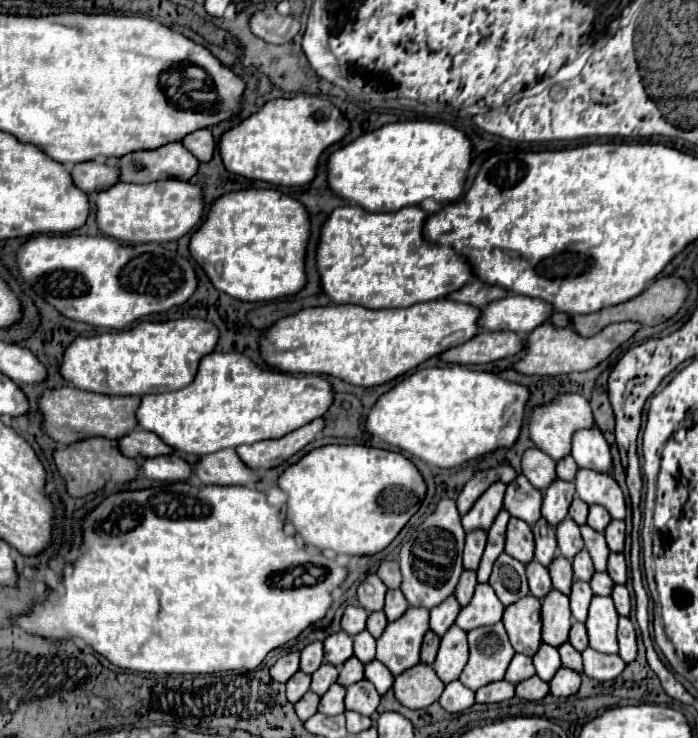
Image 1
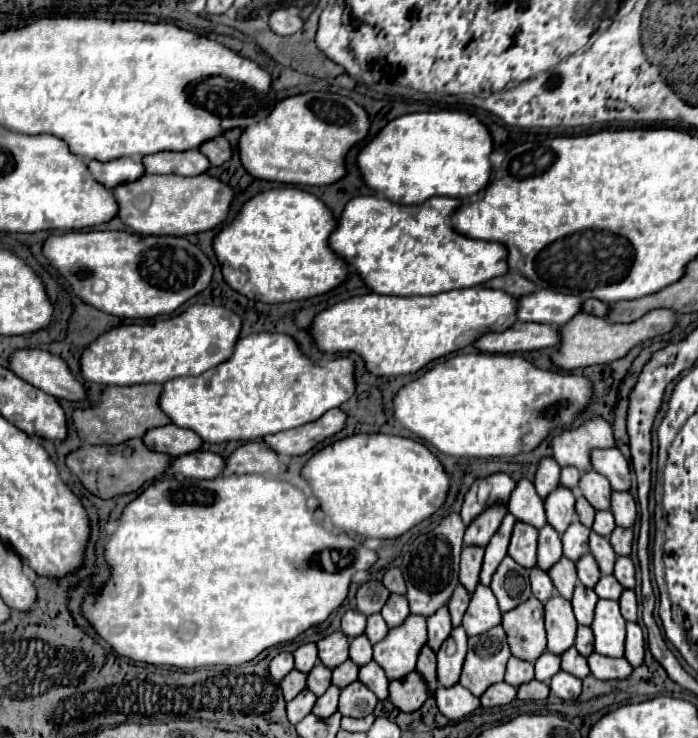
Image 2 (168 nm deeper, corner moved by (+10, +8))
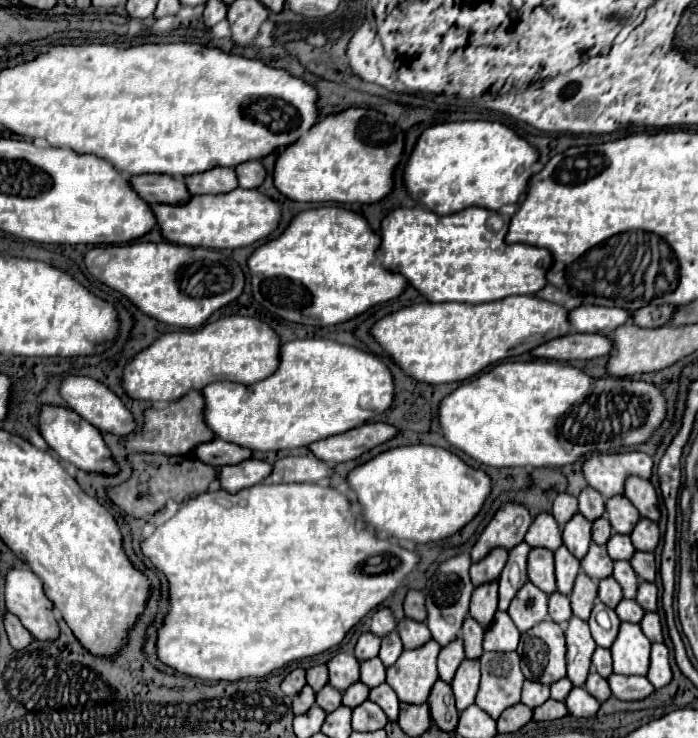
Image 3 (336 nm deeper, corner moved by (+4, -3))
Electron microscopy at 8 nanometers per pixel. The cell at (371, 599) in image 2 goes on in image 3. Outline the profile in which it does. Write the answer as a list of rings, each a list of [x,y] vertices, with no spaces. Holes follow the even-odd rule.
[[[380,608],[380,610],[374,612],[372,624],[370,624],[372,634],[382,638],[382,636],[390,634],[394,628],[396,628],[396,622],[394,622],[394,616],[392,616],[392,612],[388,608]]]

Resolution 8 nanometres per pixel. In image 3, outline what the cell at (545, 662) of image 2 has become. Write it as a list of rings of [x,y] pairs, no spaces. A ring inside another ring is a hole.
[[[562,678],[562,680],[558,680],[558,684],[550,686],[550,690],[552,690],[552,698],[554,700],[566,700],[566,696],[572,690],[572,684],[570,684],[568,678]]]

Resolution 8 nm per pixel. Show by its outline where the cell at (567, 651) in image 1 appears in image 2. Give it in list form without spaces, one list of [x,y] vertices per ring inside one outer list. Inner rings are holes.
[[[574,647],[566,649],[566,651],[560,655],[560,659],[562,659],[562,669],[568,671],[568,673],[572,673],[572,675],[576,675],[578,679],[582,679],[582,677],[588,675],[586,657],[582,657],[580,653],[576,653]]]

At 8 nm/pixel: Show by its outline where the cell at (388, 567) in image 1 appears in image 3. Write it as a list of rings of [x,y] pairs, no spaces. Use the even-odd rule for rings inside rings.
[[[410,590],[406,594],[406,600],[404,600],[404,612],[408,618],[416,620],[416,622],[426,622],[426,598],[422,592],[416,592],[416,590]]]

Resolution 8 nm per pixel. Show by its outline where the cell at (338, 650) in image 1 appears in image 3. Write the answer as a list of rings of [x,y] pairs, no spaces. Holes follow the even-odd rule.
[[[336,654],[328,662],[328,670],[330,684],[340,692],[350,688],[350,684],[354,684],[356,680],[360,680],[360,662],[350,654]]]

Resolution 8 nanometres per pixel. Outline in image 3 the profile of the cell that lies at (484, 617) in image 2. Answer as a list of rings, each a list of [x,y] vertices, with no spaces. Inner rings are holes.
[[[506,612],[494,616],[494,624],[486,628],[484,650],[492,652],[512,652],[520,642],[520,630],[514,626],[512,618]]]

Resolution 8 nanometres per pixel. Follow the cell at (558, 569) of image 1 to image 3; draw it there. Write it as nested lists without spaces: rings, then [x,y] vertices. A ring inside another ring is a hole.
[[[580,572],[578,580],[574,584],[574,592],[570,594],[574,616],[578,616],[582,620],[588,620],[596,596],[598,596],[598,584],[592,582],[586,572]]]

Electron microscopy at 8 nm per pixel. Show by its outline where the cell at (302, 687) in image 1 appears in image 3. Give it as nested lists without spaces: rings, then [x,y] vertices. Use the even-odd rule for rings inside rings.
[[[306,686],[300,694],[296,694],[296,696],[292,698],[292,710],[294,710],[294,714],[298,716],[298,714],[308,712],[308,710],[310,710],[310,706],[314,704],[314,698],[316,698],[314,690],[312,690],[310,686]]]

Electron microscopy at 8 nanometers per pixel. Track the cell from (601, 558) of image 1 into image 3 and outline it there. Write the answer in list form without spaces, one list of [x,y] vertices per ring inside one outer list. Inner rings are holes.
[[[618,560],[614,564],[614,580],[618,580],[618,584],[622,586],[624,590],[624,598],[636,598],[636,592],[638,592],[638,576],[636,572],[632,570],[630,562],[624,562],[624,560]]]

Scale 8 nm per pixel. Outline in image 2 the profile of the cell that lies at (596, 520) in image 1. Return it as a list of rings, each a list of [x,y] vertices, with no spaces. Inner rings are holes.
[[[596,511],[592,531],[596,531],[596,533],[602,535],[602,537],[608,537],[614,527],[616,527],[616,523],[614,523],[612,513],[608,513],[608,511]]]

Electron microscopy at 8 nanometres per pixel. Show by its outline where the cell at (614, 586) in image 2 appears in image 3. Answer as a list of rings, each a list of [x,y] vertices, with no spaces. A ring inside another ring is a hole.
[[[622,600],[622,604],[618,604],[616,614],[620,616],[622,622],[632,622],[632,624],[640,624],[642,616],[646,614],[642,606],[638,606],[636,600]]]

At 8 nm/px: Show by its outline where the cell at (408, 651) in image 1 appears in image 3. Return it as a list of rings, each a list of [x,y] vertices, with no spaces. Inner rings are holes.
[[[430,640],[416,650],[404,650],[398,664],[386,670],[386,682],[398,694],[400,702],[406,704],[426,704],[434,682],[438,680],[436,658],[440,644]]]

